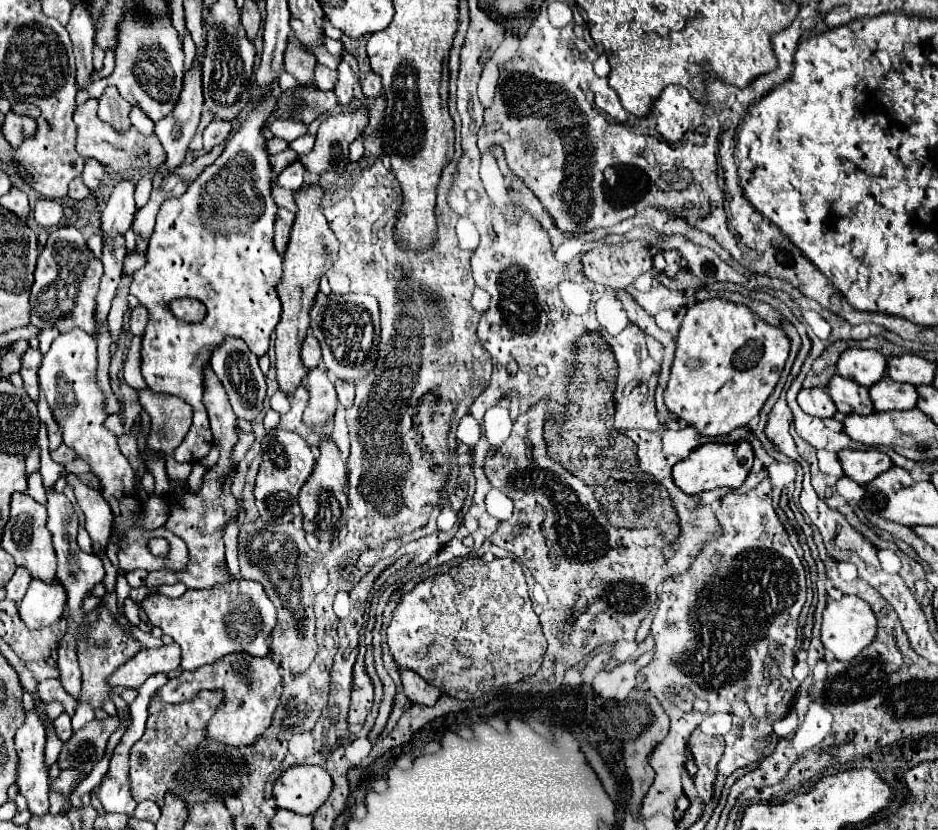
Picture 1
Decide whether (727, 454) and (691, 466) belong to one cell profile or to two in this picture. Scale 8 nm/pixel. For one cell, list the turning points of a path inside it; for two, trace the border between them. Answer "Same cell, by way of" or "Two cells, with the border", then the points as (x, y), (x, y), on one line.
Same cell, by way of (696, 461)

